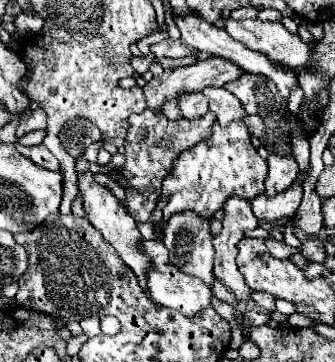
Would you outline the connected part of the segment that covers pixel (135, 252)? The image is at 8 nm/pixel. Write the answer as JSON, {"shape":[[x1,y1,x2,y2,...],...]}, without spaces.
{"shape":[[86,172,86,174,80,176,80,190,82,190,82,202,84,202,86,218,102,232,104,240,110,242,110,244,116,248,116,252,120,254,120,258,124,260,124,264,132,268,132,272,134,272,136,278,140,280,140,286,142,286,144,292,148,294,146,276,148,276,148,270,152,268,152,258,150,258,150,256,144,252,144,248,142,248,144,238,142,238,140,230,136,228,136,220,128,214,128,210,116,200,116,196,114,196,108,188,104,188,104,186,100,186,100,184,96,184,96,182,92,180,92,172]]}

